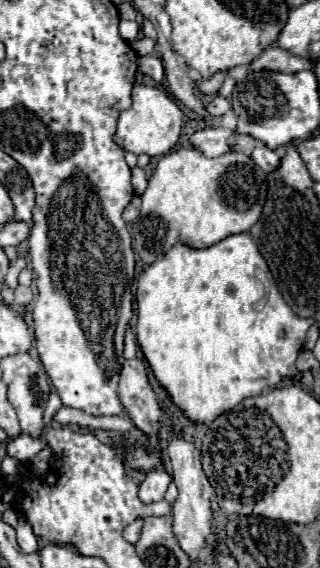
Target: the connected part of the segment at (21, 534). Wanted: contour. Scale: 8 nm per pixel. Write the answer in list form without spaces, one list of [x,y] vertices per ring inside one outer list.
[[[17,526],[17,542],[19,542],[19,548],[23,552],[37,552],[39,550],[39,540],[33,532],[33,526]]]

